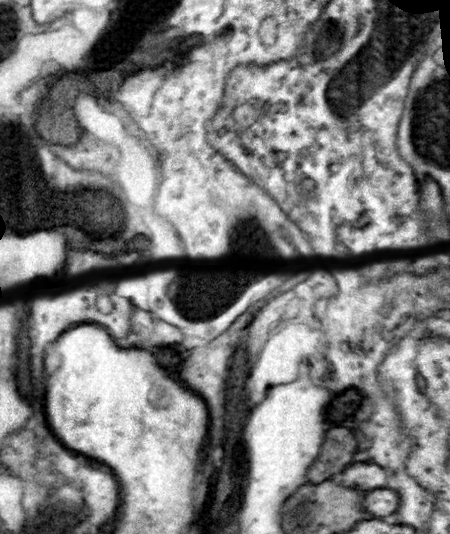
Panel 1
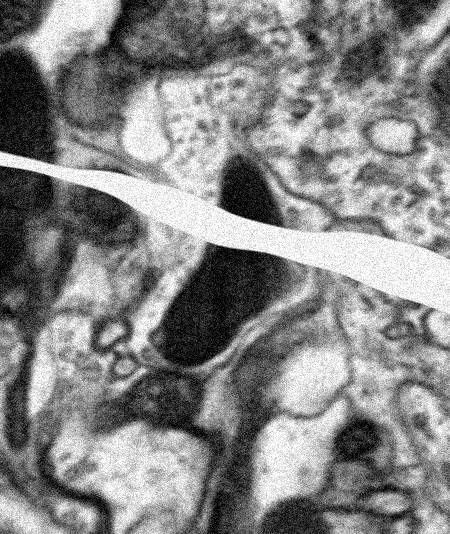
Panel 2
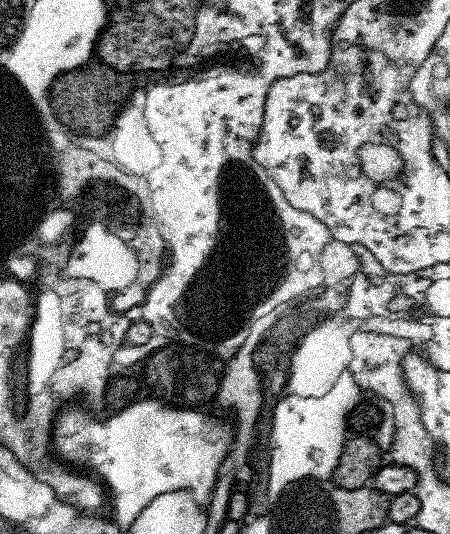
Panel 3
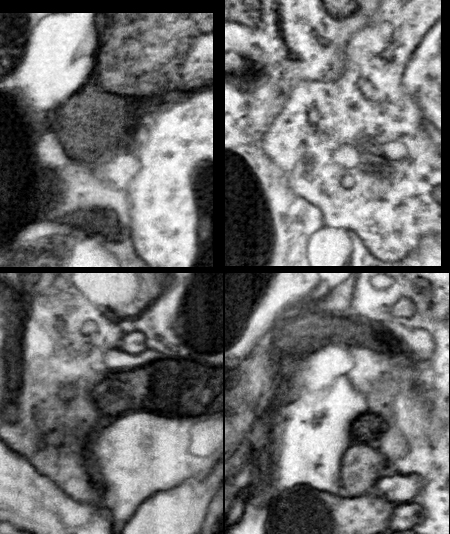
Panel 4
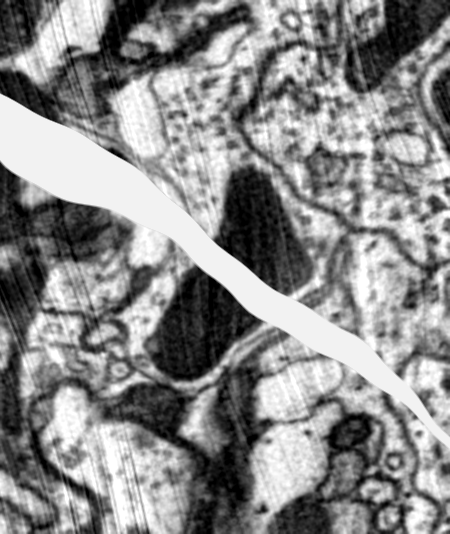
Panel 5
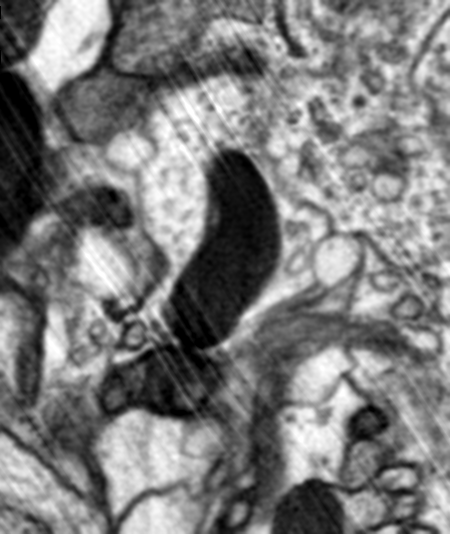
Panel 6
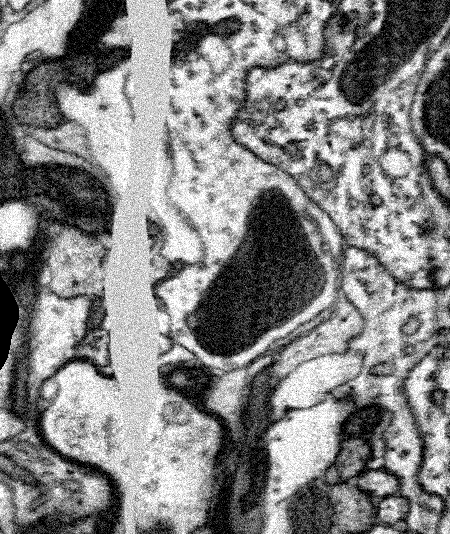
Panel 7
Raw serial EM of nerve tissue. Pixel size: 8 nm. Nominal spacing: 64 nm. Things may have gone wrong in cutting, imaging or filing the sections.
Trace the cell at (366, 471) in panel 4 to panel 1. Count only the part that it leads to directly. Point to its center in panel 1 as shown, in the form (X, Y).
(338, 446)

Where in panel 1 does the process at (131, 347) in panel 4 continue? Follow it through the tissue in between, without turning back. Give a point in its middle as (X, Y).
(143, 324)

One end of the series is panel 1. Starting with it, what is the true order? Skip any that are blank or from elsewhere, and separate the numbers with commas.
1, 7, 5, 2, 3, 6, 4

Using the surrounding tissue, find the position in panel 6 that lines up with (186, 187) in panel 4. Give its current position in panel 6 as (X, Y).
(200, 172)

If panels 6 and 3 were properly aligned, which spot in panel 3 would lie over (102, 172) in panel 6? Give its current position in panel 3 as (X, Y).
(113, 170)

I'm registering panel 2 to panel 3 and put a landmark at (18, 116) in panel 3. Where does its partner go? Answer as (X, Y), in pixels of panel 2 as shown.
(30, 108)

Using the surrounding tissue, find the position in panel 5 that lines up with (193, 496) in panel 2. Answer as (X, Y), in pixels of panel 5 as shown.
(178, 508)

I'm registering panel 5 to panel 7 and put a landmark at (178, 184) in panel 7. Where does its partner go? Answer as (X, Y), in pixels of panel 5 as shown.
(171, 157)

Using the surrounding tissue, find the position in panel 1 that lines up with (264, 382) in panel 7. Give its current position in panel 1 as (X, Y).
(246, 348)

